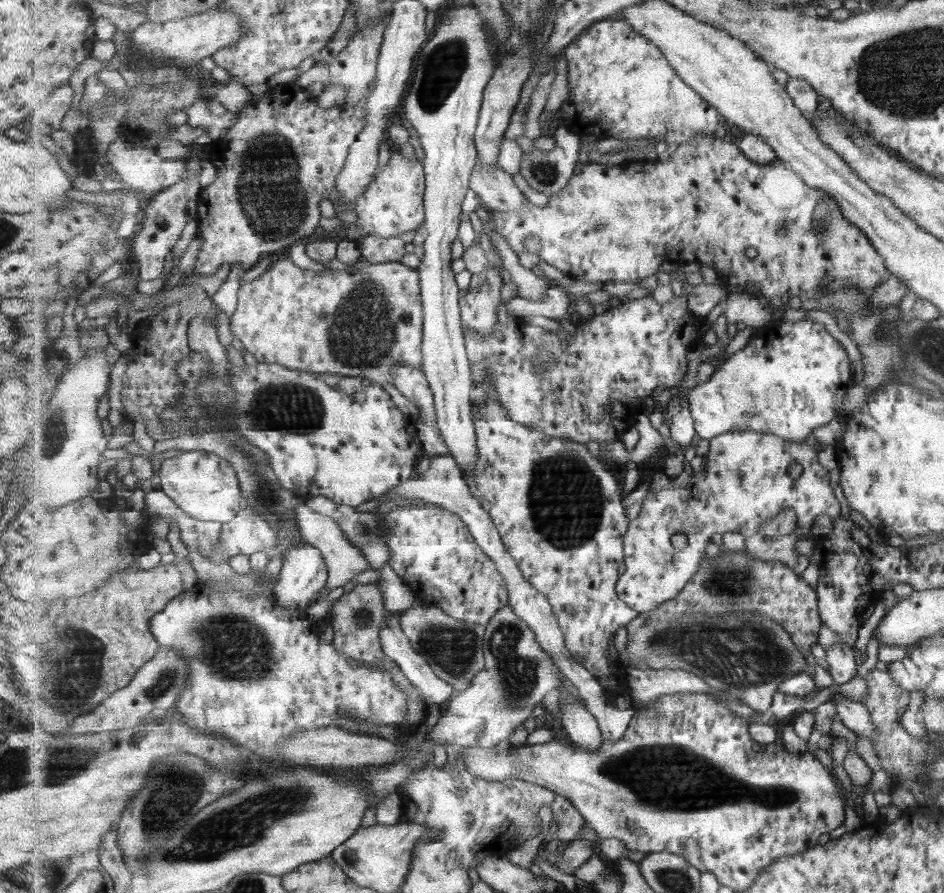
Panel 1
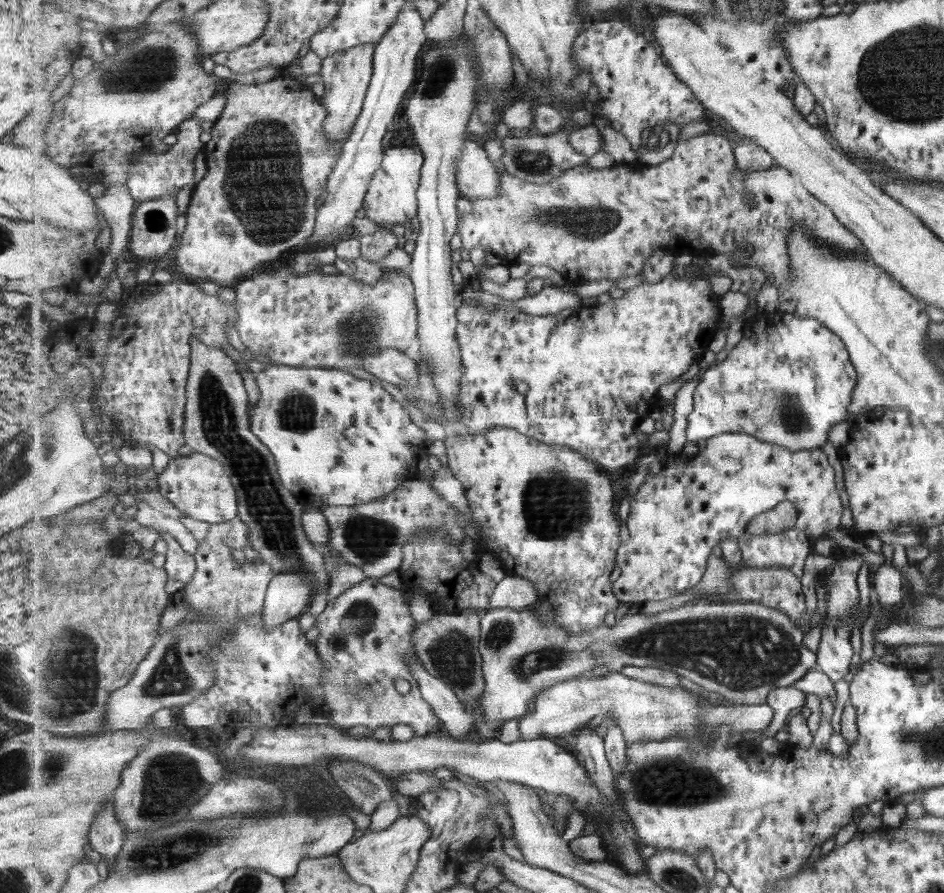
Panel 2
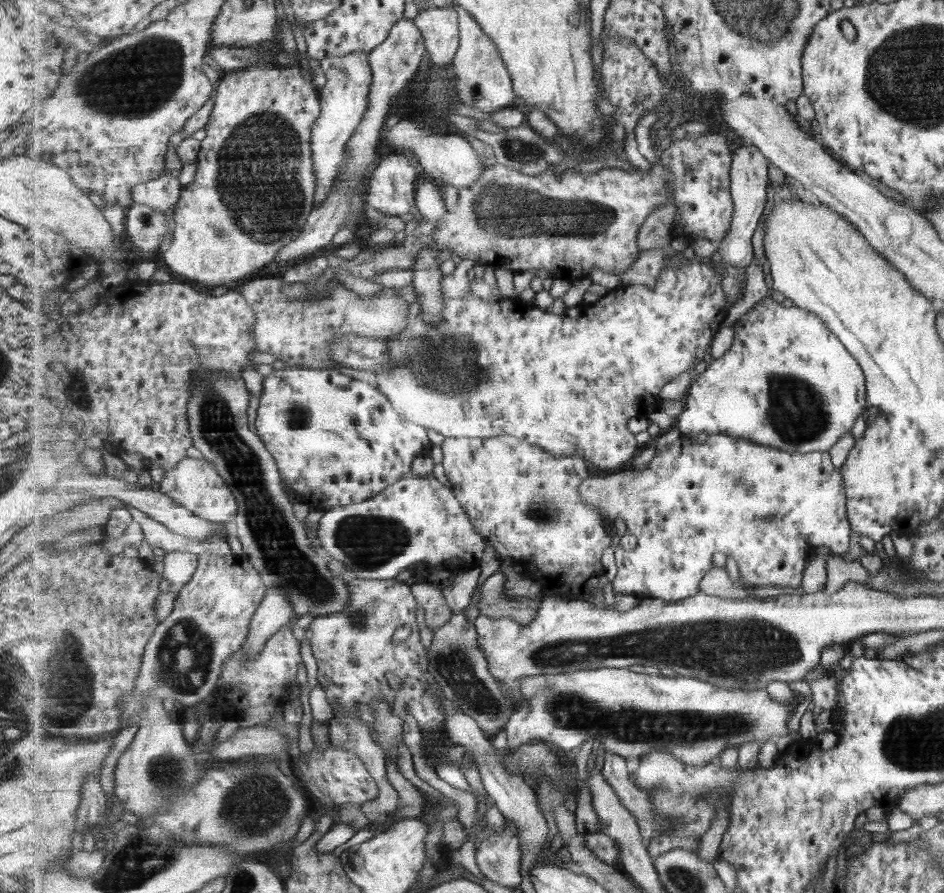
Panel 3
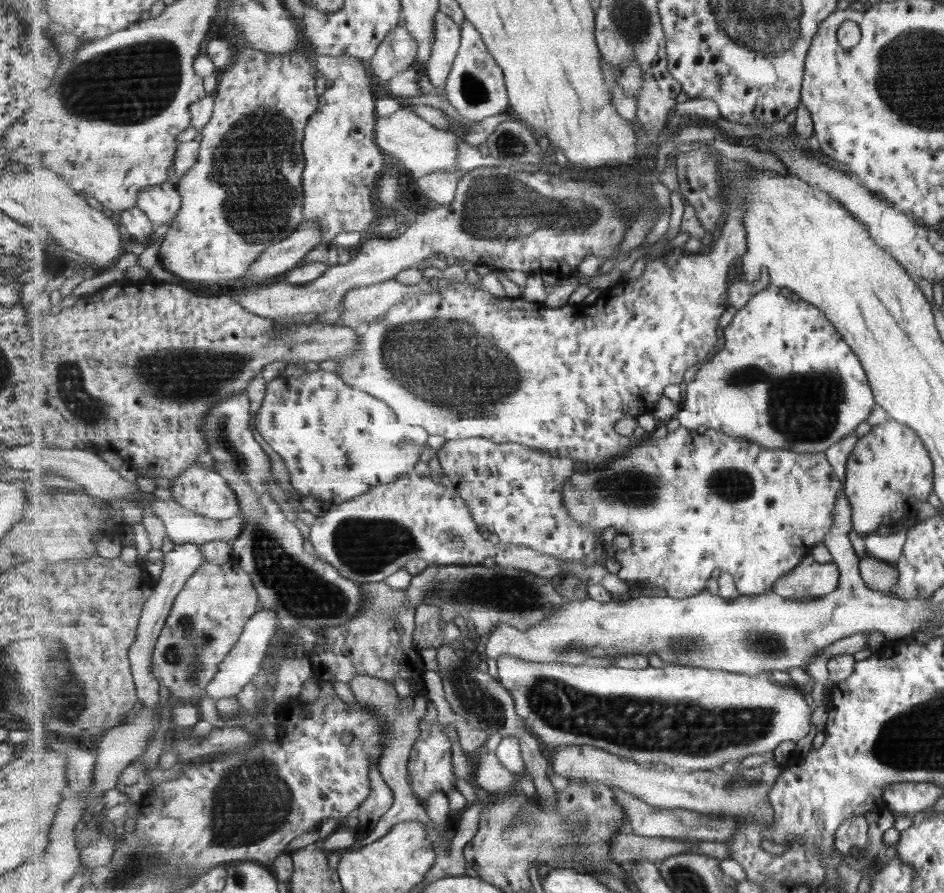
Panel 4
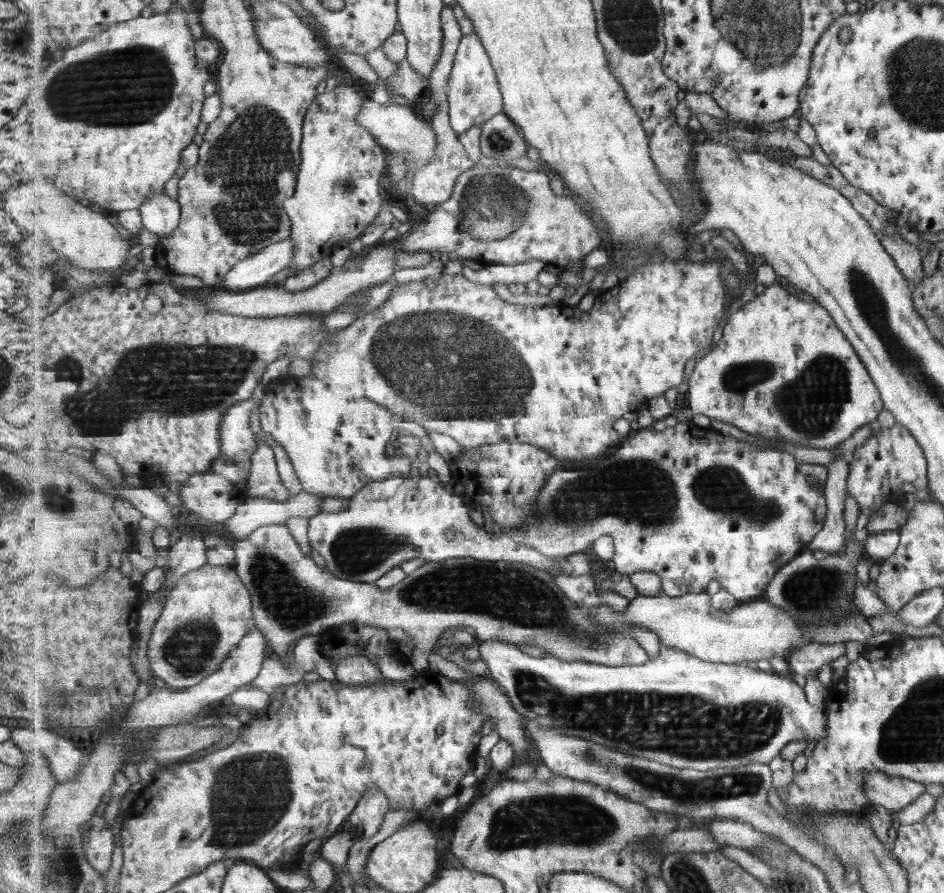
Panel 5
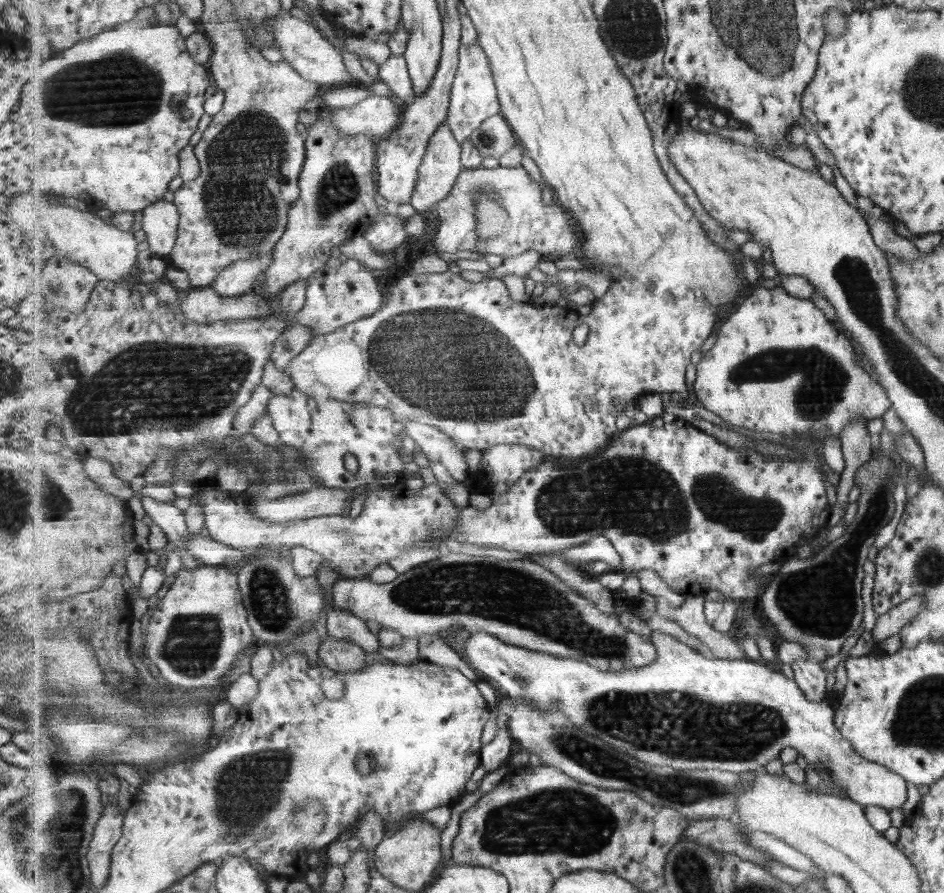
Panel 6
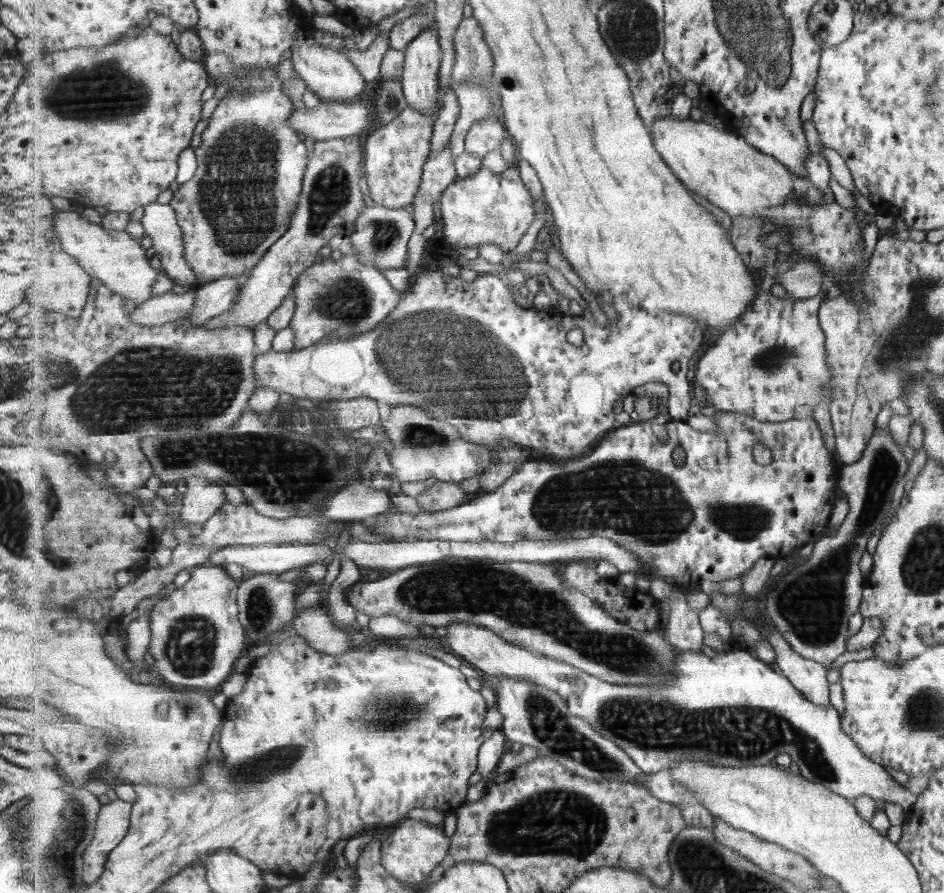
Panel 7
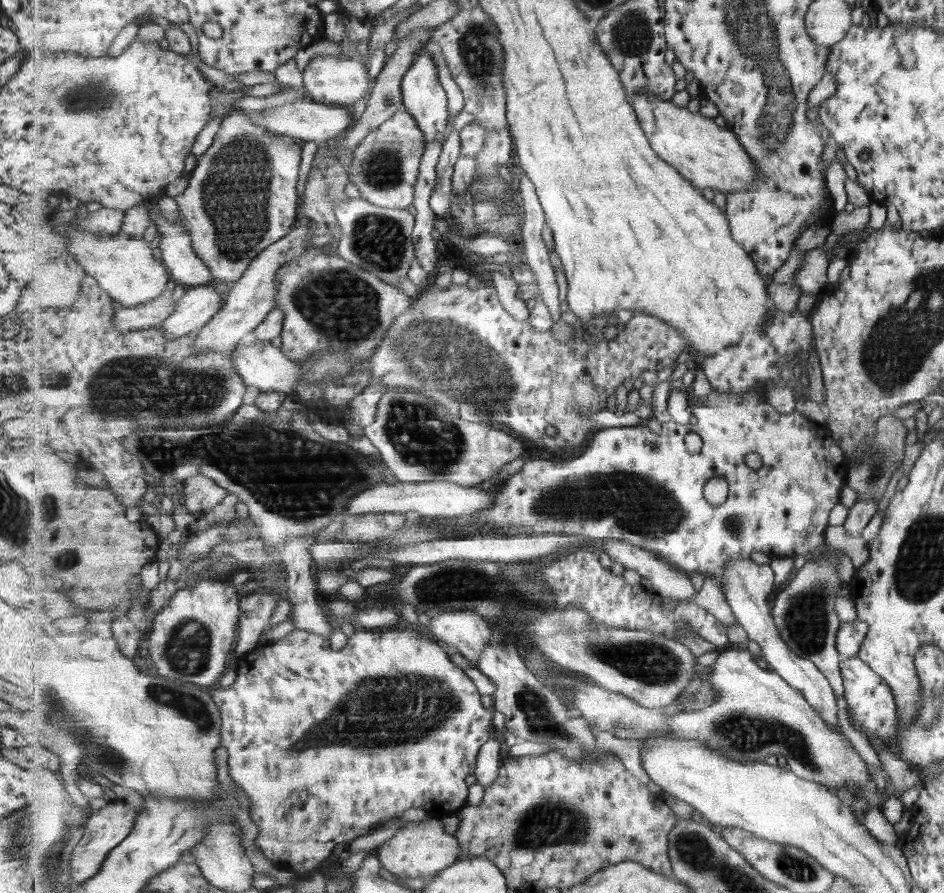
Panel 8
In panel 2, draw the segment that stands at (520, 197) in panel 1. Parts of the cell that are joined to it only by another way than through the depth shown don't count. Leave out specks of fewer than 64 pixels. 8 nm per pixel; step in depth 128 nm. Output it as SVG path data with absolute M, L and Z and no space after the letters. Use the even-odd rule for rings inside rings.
M472 137L466 142L466 154L457 165L457 184L468 200L497 199L501 193L501 173L489 156L483 144Z

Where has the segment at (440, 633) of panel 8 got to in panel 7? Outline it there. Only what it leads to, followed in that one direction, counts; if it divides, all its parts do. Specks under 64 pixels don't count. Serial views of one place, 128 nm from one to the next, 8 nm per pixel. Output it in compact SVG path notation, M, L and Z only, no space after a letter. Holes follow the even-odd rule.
M454 622L449 624L447 627L448 634L447 639L444 640L445 643L455 652L455 655L459 655L463 660L472 664L475 668L480 669L483 673L491 675L499 679L501 675L505 677L511 677L511 679L517 679L517 681L527 681L527 683L535 683L541 685L541 687L546 687L551 691L555 691L562 695L569 706L570 712L577 716L581 720L585 720L587 724L591 724L595 730L599 731L605 738L611 739L613 742L619 742L619 746L623 746L623 750L627 750L631 754L631 758L635 758L635 762L639 766L643 766L643 770L647 770L649 774L655 774L656 772L667 769L672 764L680 762L680 760L702 760L703 762L712 762L717 766L732 766L733 768L743 768L744 766L761 766L770 765L773 763L775 758L781 754L781 752L787 753L791 760L795 762L800 768L800 774L804 776L805 779L810 782L815 782L827 787L827 789L834 791L837 794L843 795L845 798L857 799L860 796L870 796L875 800L882 800L884 803L892 802L893 804L899 805L902 809L911 808L914 802L917 800L916 794L911 794L909 790L901 787L889 773L883 769L883 767L876 763L872 758L869 758L860 748L858 743L855 742L854 738L851 738L850 734L847 734L841 726L841 718L839 718L839 712L837 708L833 708L832 705L829 706L819 706L814 702L811 702L798 688L793 686L791 680L787 678L786 675L779 674L777 670L773 670L771 666L768 666L764 661L754 658L751 654L747 654L745 651L729 651L727 653L718 653L716 657L709 658L705 654L699 654L699 651L693 650L683 650L677 647L677 664L675 664L675 674L673 678L663 684L663 686L629 686L629 684L609 684L609 682L604 682L601 678L597 676L591 676L587 672L579 668L573 668L571 664L567 662L559 662L553 658L541 655L539 652L531 649L525 649L521 646L516 646L514 643L507 642L506 639L500 637L493 630L489 630L485 626L479 626L478 624L473 624L472 622Z

